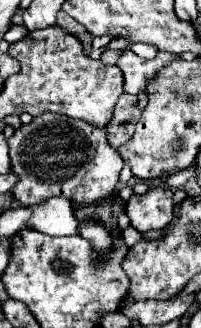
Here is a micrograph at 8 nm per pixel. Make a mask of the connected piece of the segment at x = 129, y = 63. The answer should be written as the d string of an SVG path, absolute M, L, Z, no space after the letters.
M129 48L123 50L117 60L117 66L125 76L125 92L129 92L129 94L145 92L147 80L153 78L159 68L167 66L167 62L171 62L171 60L180 59L180 55L159 51L155 60L145 60L145 58L137 56L135 52L131 52Z

